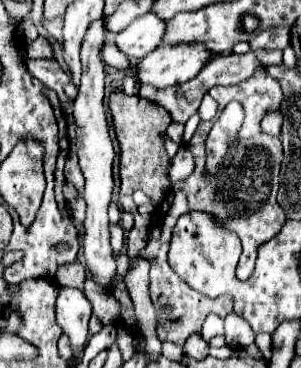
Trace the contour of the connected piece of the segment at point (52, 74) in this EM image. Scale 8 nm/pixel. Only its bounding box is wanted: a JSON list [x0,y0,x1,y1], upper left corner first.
[27,59,70,110]

